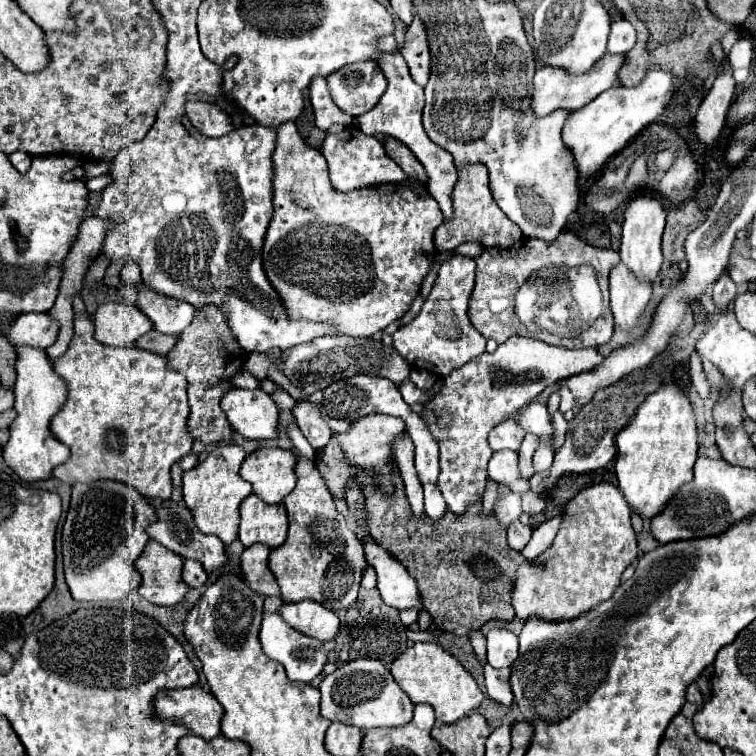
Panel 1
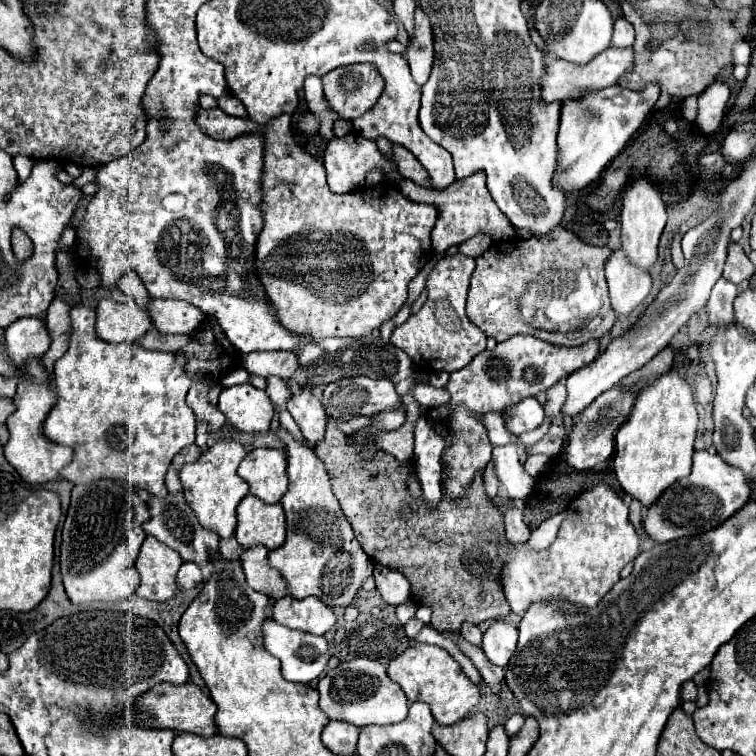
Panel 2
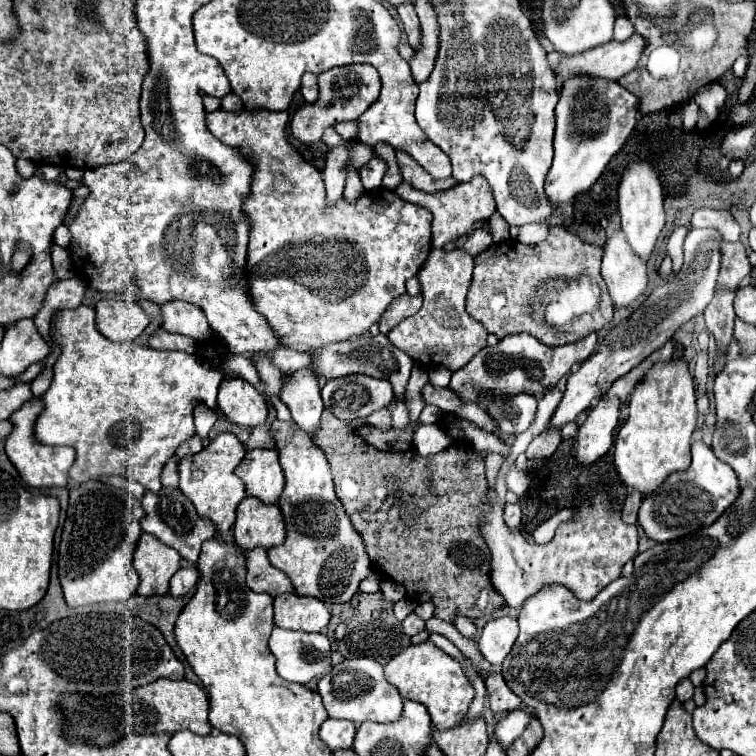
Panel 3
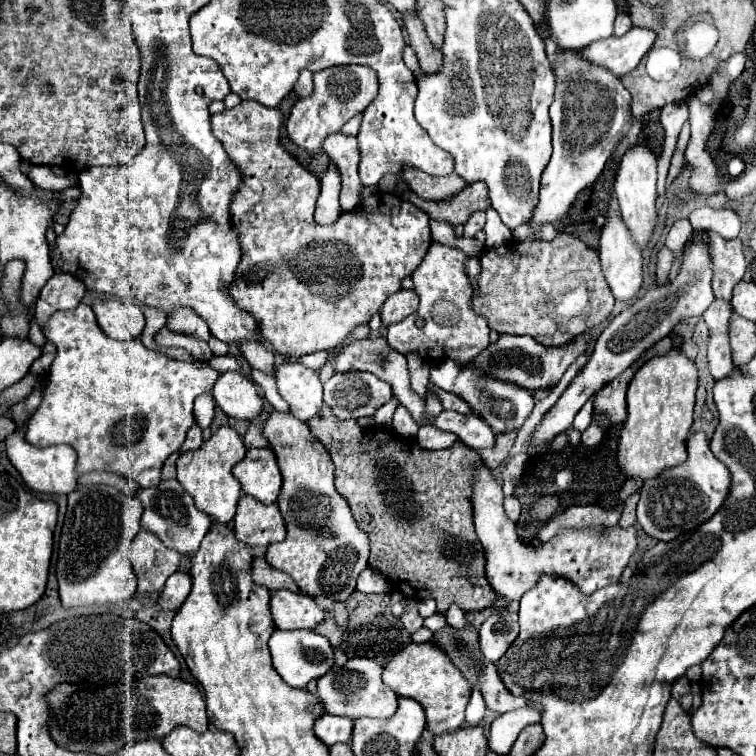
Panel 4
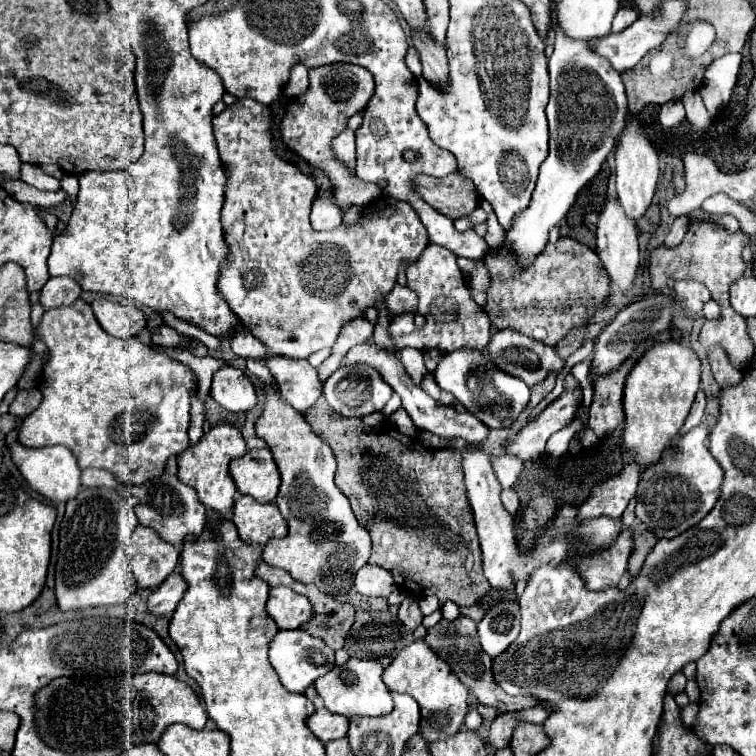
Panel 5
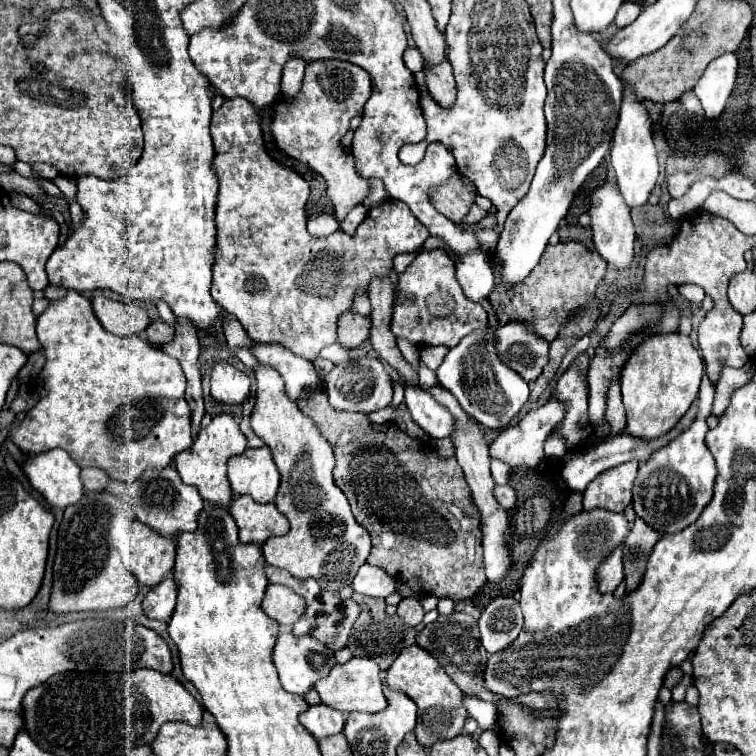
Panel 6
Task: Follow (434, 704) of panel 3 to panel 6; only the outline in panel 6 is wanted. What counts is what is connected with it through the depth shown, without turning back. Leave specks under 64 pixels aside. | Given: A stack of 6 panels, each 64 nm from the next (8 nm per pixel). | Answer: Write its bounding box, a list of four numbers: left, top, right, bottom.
[386,646,468,748]

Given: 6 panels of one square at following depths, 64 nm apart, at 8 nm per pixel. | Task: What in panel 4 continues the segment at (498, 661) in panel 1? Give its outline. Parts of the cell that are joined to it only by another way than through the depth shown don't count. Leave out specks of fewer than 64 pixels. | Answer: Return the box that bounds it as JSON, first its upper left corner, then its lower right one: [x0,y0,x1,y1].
[478,608,518,662]

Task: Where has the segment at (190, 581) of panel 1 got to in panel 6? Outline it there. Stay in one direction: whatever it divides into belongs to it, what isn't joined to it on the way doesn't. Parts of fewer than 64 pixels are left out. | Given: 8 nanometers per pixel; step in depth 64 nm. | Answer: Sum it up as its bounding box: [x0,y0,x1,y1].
[142,576,176,622]

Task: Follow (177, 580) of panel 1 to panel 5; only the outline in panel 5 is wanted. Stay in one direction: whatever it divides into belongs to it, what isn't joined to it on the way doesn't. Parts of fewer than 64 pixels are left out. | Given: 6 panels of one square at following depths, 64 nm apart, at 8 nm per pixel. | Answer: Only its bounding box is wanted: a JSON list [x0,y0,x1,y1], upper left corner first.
[130,524,180,590]

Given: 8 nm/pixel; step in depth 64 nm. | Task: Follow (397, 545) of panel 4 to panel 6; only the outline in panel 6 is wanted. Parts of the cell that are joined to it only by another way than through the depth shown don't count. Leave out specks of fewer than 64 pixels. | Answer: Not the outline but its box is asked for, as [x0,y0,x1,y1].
[298,388,486,602]

